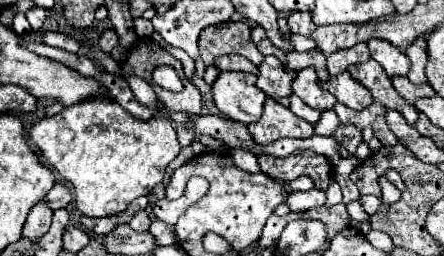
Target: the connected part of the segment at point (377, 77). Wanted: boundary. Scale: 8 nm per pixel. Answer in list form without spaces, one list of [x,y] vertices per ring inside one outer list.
[[[369,60],[365,64],[359,64],[359,66],[351,66],[349,74],[353,76],[353,80],[357,80],[359,84],[363,84],[375,102],[383,104],[385,108],[389,110],[397,110],[405,116],[407,124],[413,126],[415,120],[417,120],[417,108],[407,104],[393,88],[391,84],[391,78],[383,72],[383,66],[379,66],[375,60]]]

